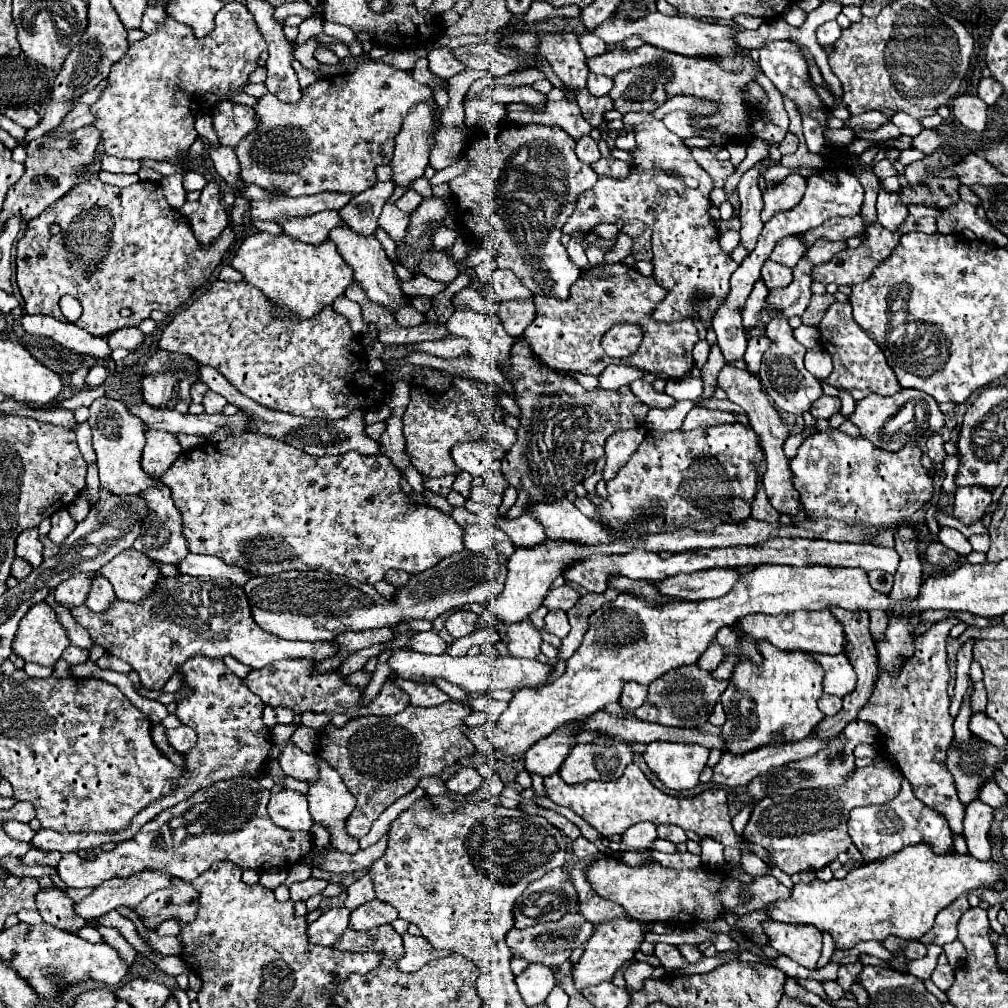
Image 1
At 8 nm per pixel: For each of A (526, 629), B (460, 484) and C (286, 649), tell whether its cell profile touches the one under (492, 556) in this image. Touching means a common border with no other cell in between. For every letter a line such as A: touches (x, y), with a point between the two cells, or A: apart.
A: apart
B: apart
C: touches (275, 633)

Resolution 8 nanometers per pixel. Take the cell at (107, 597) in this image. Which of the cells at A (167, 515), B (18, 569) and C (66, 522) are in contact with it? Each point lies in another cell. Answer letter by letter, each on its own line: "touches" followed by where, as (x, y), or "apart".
A: apart
B: apart
C: apart

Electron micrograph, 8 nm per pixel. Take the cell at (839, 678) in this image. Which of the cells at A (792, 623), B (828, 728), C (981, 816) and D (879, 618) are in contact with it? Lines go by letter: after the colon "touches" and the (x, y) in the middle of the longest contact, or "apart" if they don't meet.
A: touches (828, 653)
B: touches (854, 671)
C: apart
D: apart

